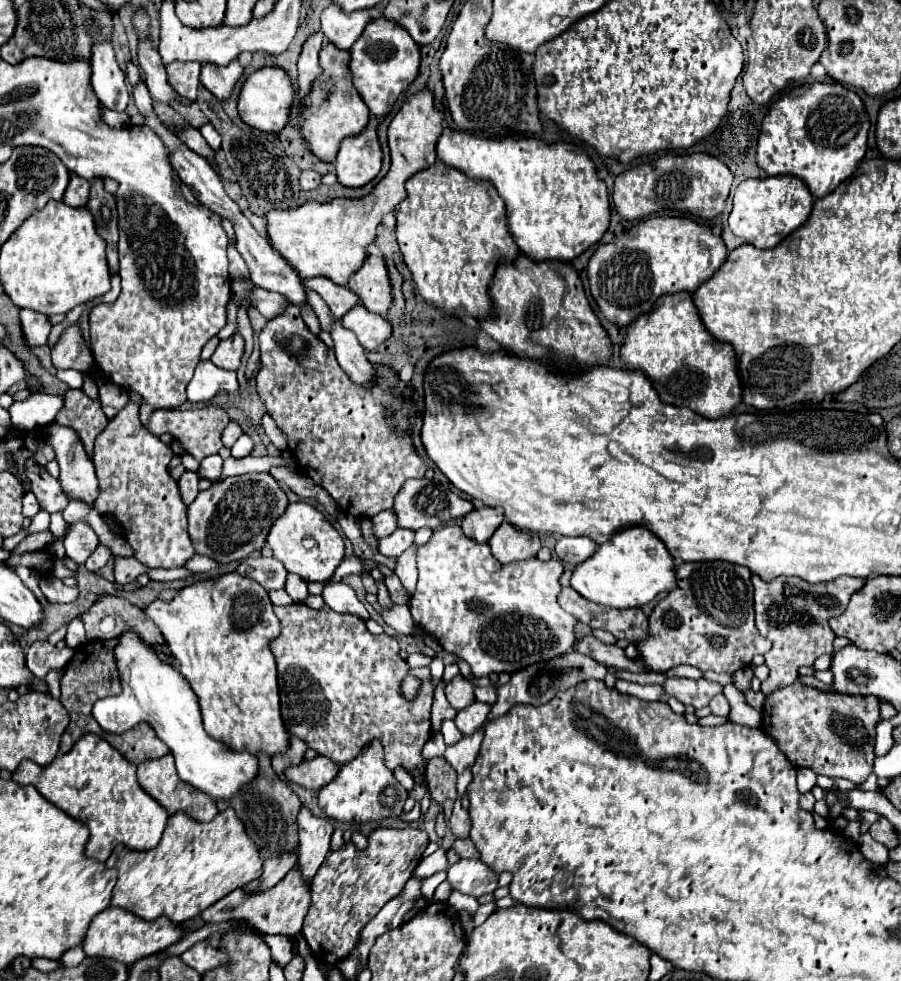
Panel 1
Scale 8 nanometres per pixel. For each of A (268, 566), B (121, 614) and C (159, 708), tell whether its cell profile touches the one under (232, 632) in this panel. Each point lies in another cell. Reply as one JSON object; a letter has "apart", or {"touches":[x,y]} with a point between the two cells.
{"A":{"touches":[253,580]},"B":{"touches":[154,623]},"C":{"touches":[202,718]}}

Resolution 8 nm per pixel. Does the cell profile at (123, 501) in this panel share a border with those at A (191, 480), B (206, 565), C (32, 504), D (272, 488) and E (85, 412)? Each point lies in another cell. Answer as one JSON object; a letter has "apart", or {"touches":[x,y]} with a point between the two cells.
{"A":{"touches":[180,494]},"B":{"touches":[189,559]},"C":"apart","D":{"touches":[188,532]},"E":{"touches":[96,438]}}

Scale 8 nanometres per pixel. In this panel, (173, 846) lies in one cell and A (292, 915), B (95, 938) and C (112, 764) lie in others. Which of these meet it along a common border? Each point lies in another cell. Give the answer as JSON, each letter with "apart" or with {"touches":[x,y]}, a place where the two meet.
{"A":{"touches":[219,899]},"B":{"touches":[144,918]},"C":{"touches":[133,849]}}

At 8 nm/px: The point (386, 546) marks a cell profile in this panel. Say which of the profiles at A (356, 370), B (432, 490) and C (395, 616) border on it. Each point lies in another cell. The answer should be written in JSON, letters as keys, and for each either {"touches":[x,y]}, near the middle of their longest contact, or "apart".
{"A":"apart","B":{"touches":[407,529]},"C":"apart"}

